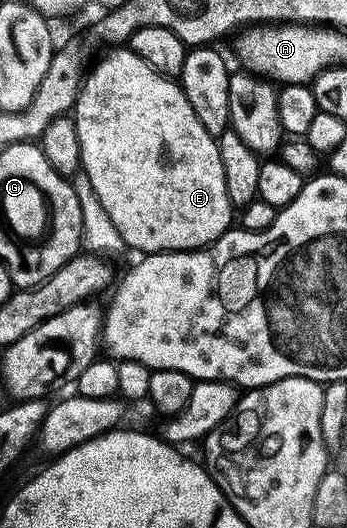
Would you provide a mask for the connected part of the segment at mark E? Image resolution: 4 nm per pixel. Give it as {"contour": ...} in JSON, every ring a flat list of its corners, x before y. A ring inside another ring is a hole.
{"contour":[[128,47,107,53,110,54,94,70,89,70,72,110,85,180,92,183,96,199,100,199,121,244,139,249,139,254,185,251,211,245,232,225,232,206,225,189,224,166,217,140,211,137,204,123,200,123,177,80,155,71]]}

